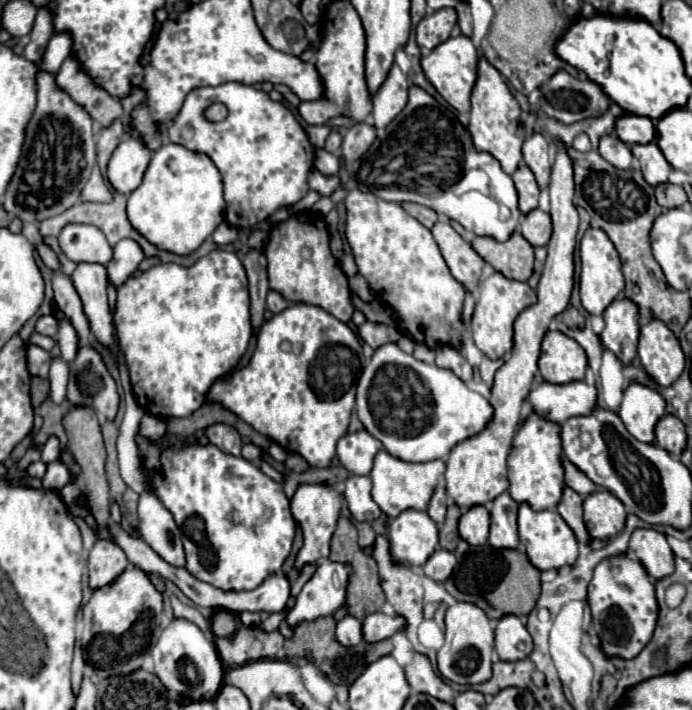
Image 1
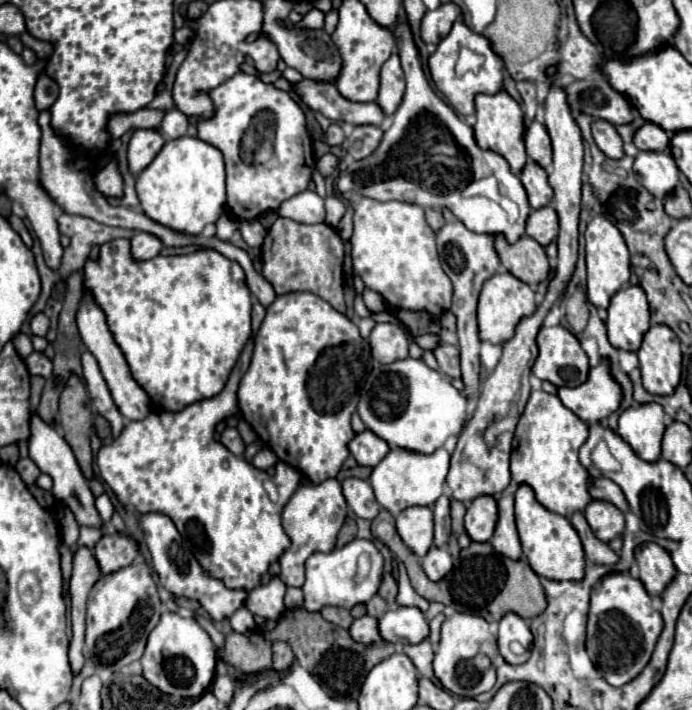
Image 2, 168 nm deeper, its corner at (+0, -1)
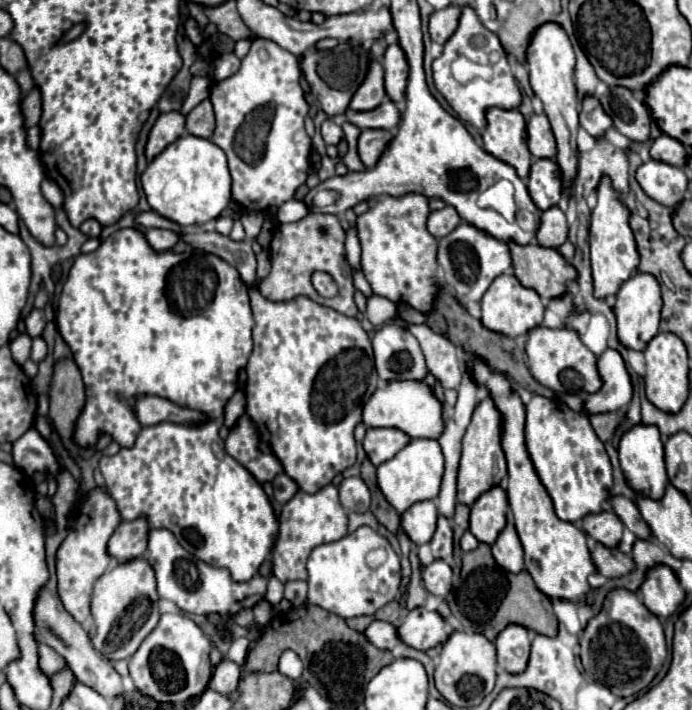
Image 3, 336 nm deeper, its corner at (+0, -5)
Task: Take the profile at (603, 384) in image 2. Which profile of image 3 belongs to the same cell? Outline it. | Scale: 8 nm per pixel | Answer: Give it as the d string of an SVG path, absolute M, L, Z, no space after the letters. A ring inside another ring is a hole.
M606 349L598 357L598 373L602 379L602 387L600 391L588 393L584 397L584 413L600 415L622 411L632 399L632 383L620 353L614 349Z

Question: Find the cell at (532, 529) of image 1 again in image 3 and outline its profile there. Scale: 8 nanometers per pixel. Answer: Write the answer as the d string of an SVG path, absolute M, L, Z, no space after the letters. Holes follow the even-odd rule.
M470 359L468 369L478 385L484 383L488 387L496 407L504 417L502 445L508 461L508 503L512 507L516 531L526 553L526 571L532 575L536 587L550 599L584 601L586 593L590 591L588 575L596 573L596 567L592 565L584 533L576 529L572 523L566 523L556 517L550 495L546 493L544 485L540 483L534 471L534 465L524 445L524 405L520 401L520 395L512 389L510 381L504 375L490 373L482 359Z

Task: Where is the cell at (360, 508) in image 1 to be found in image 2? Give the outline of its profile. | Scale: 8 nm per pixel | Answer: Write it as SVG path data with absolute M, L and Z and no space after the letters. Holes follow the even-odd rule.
M348 477L342 481L344 497L348 507L362 519L374 519L380 511L380 503L374 497L374 491L368 481L358 477Z

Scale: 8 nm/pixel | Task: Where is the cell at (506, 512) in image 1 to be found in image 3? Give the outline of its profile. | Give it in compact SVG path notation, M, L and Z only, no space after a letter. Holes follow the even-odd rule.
M508 519L506 527L502 529L498 539L490 547L492 547L494 559L500 567L508 569L510 573L518 573L524 569L524 551L522 551L522 545L516 535L512 519Z

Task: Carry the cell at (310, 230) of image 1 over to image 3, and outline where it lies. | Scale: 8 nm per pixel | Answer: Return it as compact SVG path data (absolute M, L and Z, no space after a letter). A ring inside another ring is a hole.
M310 213L308 217L296 223L278 225L270 243L272 269L270 269L270 275L260 281L258 285L260 293L270 301L288 301L298 295L306 295L320 305L332 307L342 315L354 317L358 309L354 305L354 285L352 285L350 265L346 263L346 257L344 257L344 237L346 235L344 235L344 229L340 227L338 217L324 215L324 213ZM316 271L326 271L334 277L334 281L338 283L336 297L324 299L316 293L312 285L312 273Z

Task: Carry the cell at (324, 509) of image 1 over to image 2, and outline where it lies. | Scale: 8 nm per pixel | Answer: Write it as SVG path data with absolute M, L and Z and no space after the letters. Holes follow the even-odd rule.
M326 479L320 485L300 485L296 493L290 497L282 511L282 527L290 537L290 547L280 555L280 579L288 587L302 587L304 583L304 563L316 553L328 553L334 549L336 535L346 519L348 505L342 495L342 487L336 479Z

